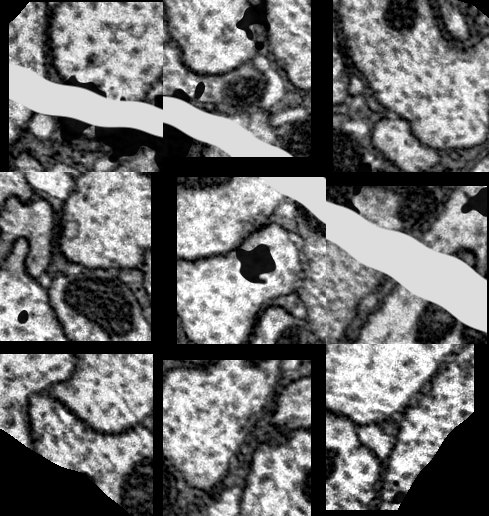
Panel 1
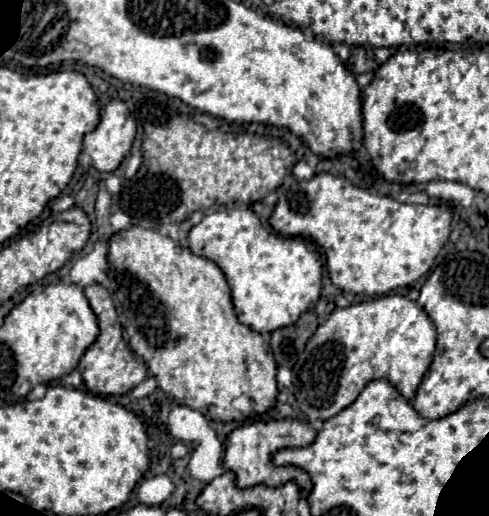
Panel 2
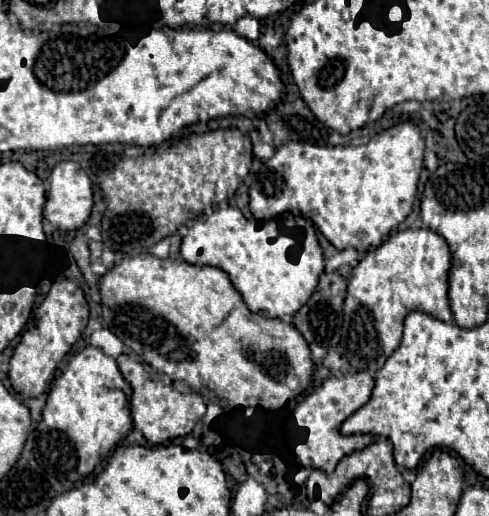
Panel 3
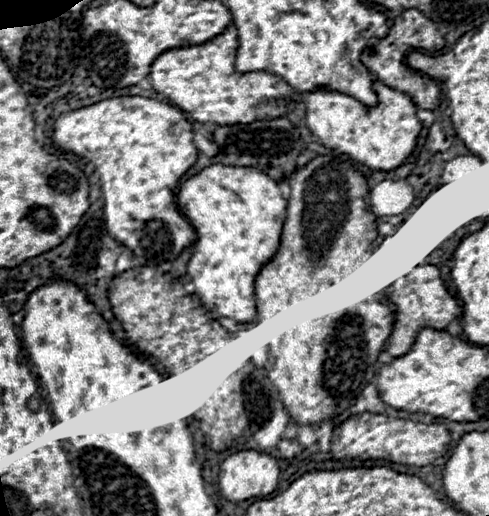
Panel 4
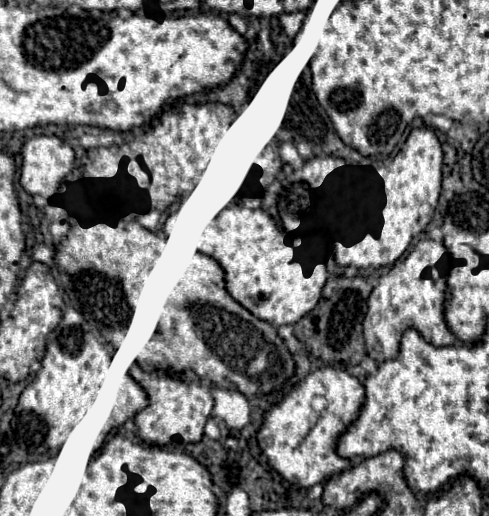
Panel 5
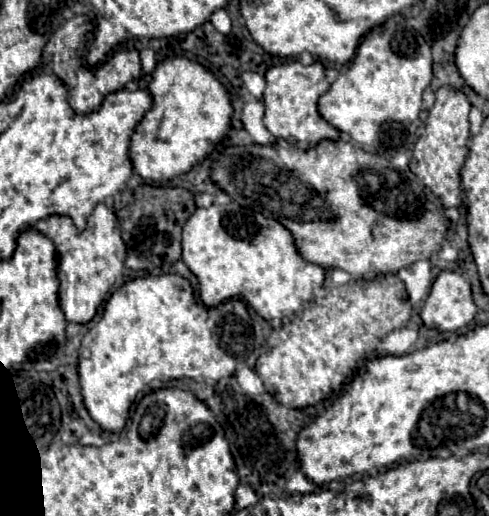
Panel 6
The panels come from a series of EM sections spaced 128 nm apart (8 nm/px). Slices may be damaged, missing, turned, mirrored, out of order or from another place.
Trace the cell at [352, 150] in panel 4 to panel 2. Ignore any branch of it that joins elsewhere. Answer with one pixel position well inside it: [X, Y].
[249, 451]

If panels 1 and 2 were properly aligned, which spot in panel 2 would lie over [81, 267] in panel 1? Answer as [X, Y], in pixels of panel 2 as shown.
[291, 400]

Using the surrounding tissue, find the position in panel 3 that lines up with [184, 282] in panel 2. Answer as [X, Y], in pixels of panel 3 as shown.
[199, 304]

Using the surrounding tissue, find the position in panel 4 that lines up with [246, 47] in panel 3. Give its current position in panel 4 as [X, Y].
[32, 299]

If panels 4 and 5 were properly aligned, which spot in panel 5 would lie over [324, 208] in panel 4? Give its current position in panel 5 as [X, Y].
[261, 360]

